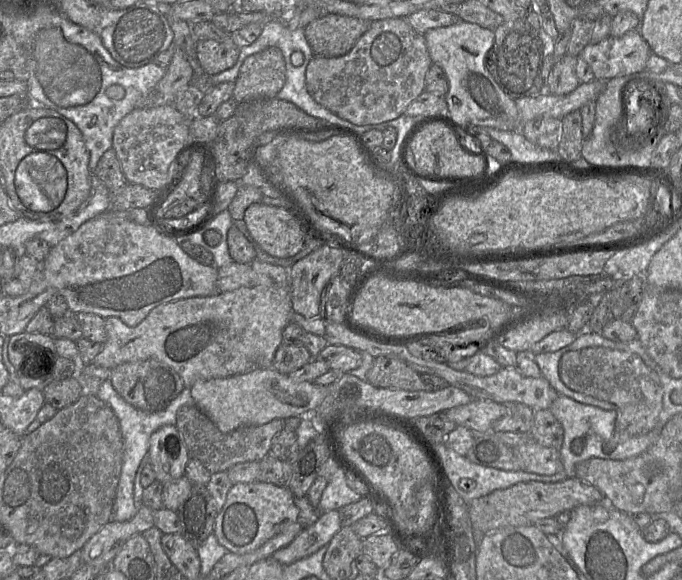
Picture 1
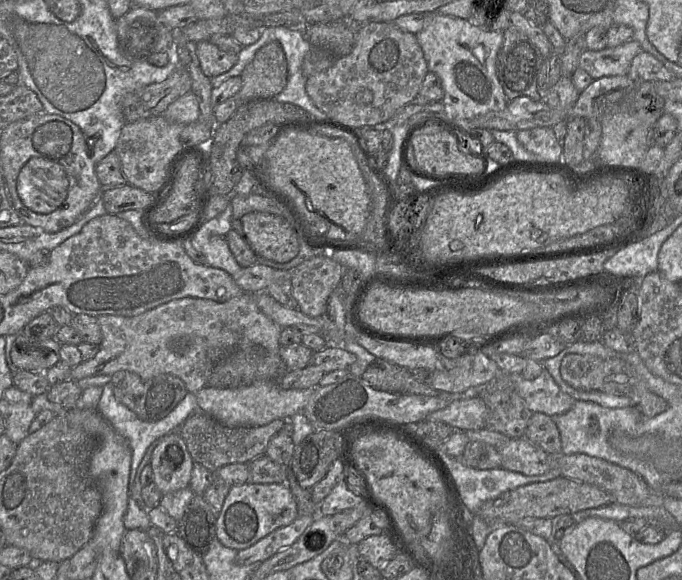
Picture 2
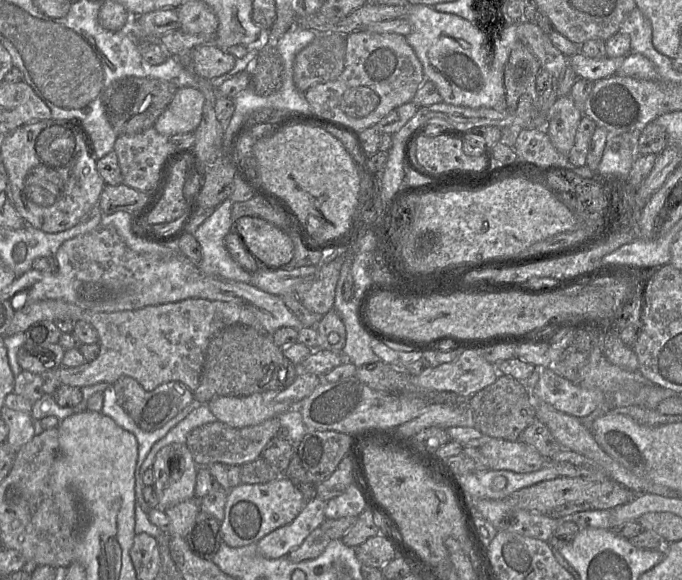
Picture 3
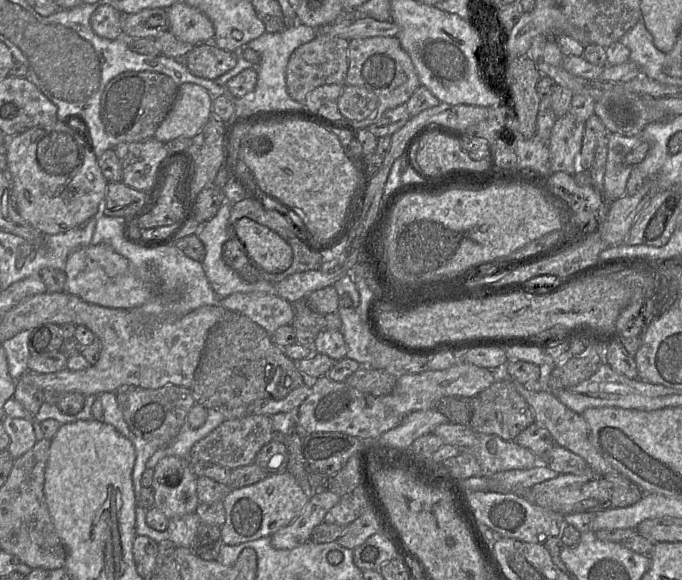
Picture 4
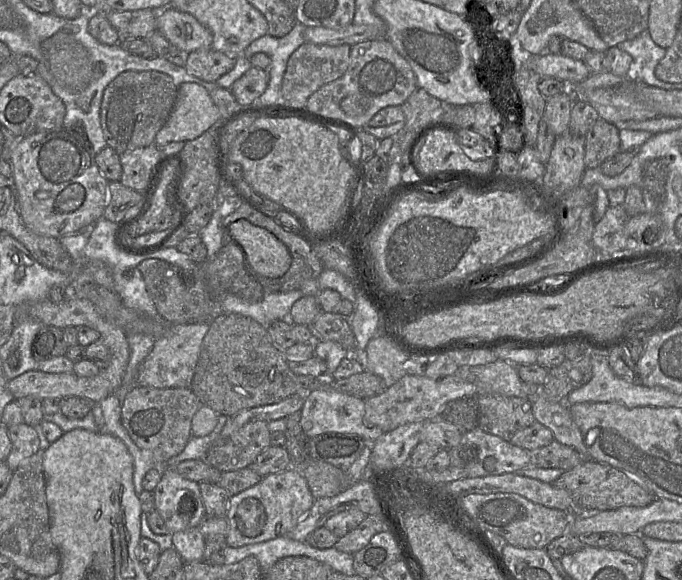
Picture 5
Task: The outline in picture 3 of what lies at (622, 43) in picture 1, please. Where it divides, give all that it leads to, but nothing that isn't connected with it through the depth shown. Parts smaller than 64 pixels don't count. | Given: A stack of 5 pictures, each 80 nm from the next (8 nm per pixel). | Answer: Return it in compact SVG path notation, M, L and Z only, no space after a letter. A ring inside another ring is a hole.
M579 51L569 58L569 64L578 77L589 81L598 81L616 74L624 60L625 56L616 58L605 56L600 59L593 59Z

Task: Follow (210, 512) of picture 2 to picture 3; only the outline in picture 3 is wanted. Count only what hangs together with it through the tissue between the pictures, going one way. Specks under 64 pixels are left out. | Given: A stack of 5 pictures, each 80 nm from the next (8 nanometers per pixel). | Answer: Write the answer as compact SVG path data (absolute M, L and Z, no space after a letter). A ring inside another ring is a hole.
M200 510L191 530L184 539L193 554L202 559L212 561L222 543L220 522Z

